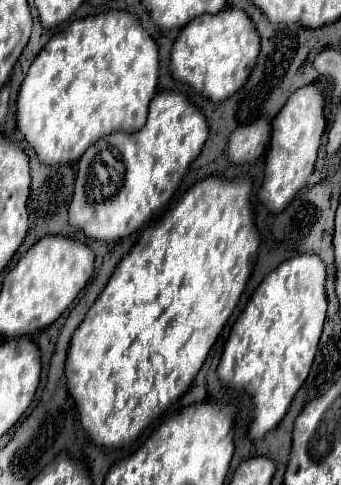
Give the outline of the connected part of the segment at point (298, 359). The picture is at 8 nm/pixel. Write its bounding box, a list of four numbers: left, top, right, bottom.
[217,252,325,438]

